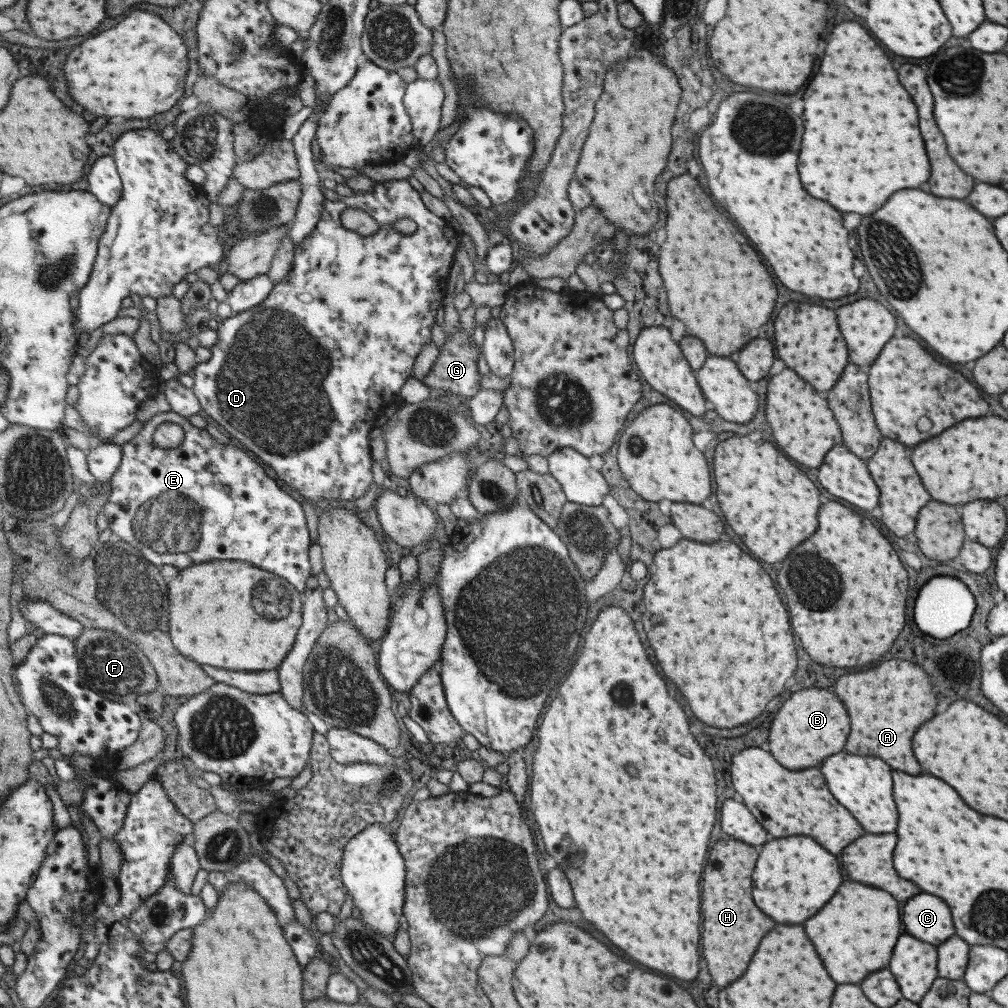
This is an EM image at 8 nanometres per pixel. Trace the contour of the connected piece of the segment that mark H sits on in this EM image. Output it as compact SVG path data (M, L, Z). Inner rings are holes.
M719 840L707 854L701 876L701 954L711 980L727 986L743 974L759 940L775 922L763 916L751 900L751 872L755 866L755 848L737 840Z

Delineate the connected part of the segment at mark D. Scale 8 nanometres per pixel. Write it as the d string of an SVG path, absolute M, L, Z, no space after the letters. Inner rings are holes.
M407 179L375 182L372 189L365 193L353 192L350 197L340 196L338 201L326 200L321 222L317 228L296 247L294 267L287 280L275 285L272 293L265 302L239 314L232 314L229 318L219 319L217 330L219 331L219 343L211 348L209 361L198 364L193 372L195 380L194 394L200 400L205 413L213 418L219 425L228 431L233 437L245 444L267 465L277 473L277 478L294 488L308 502L316 505L316 502L325 500L353 500L367 494L373 483L374 461L371 458L371 439L369 434L373 428L380 426L383 421L382 410L385 406L398 406L400 403L399 392L405 386L409 377L415 370L415 358L423 350L423 346L431 341L431 330L437 318L437 312L443 304L443 298L447 294L447 280L449 272L455 262L455 254L459 248L457 232L453 230L447 219L431 212ZM348 208L360 208L368 212L380 224L380 229L371 236L363 236L343 226L343 212ZM399 218L410 218L417 224L417 230L411 234L402 234L395 230L395 222Z

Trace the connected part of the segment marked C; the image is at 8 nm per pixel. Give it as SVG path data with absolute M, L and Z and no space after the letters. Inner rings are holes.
M917 894L909 898L901 908L901 922L913 938L933 946L953 936L949 908L943 900L929 894Z

